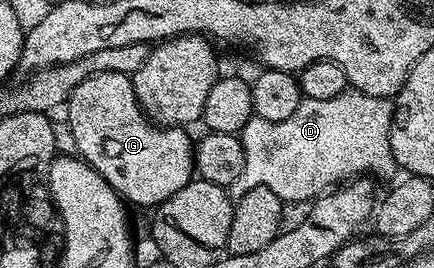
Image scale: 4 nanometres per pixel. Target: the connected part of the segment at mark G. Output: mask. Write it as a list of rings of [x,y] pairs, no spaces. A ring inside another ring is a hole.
[[[101,72],[81,80],[67,97],[66,110],[65,120],[73,132],[78,157],[89,163],[124,203],[154,208],[193,181],[193,138],[178,126],[155,125],[139,107],[128,75]]]

